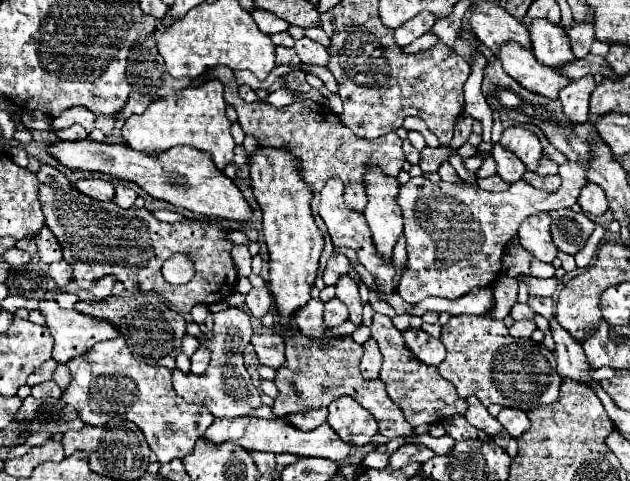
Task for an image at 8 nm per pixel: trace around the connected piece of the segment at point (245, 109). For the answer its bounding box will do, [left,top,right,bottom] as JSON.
[191,66,405,212]

